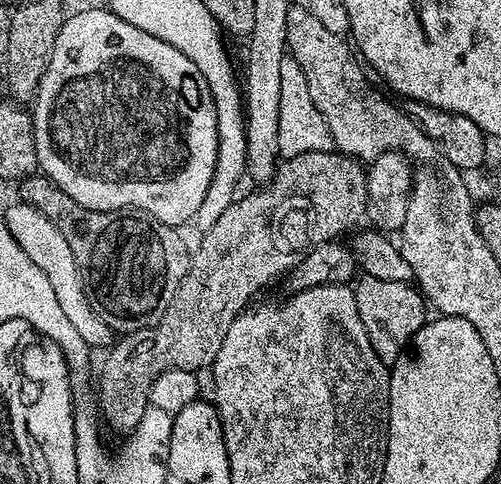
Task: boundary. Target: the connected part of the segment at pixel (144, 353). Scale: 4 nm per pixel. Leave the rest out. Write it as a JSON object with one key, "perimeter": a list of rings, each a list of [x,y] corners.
{"perimeter":[[[340,151],[332,152],[313,152],[312,154],[296,154],[296,158],[288,158],[279,163],[278,171],[275,172],[273,180],[265,185],[261,190],[254,190],[251,196],[239,195],[230,204],[226,205],[226,209],[217,213],[213,217],[214,221],[210,224],[210,229],[202,236],[202,241],[198,244],[198,249],[193,249],[190,257],[190,269],[184,278],[184,282],[180,282],[180,286],[176,290],[176,294],[172,298],[172,302],[168,306],[168,310],[164,310],[164,318],[160,318],[160,322],[155,328],[144,328],[141,332],[135,332],[127,335],[125,338],[119,339],[105,353],[106,361],[102,364],[102,373],[98,376],[98,408],[102,411],[101,419],[111,424],[116,431],[121,434],[129,434],[133,432],[135,426],[140,422],[140,418],[144,418],[152,390],[152,382],[158,375],[165,372],[168,368],[176,370],[188,370],[189,372],[201,373],[202,368],[209,369],[214,363],[216,354],[220,354],[220,346],[224,342],[224,334],[228,334],[228,326],[232,326],[232,322],[239,314],[245,312],[251,303],[250,296],[254,296],[273,276],[289,273],[304,258],[304,254],[310,249],[320,246],[321,244],[331,243],[341,232],[349,233],[351,230],[357,229],[359,226],[365,225],[368,220],[368,205],[366,202],[366,168],[363,161],[355,160],[352,156],[346,156]]]}

